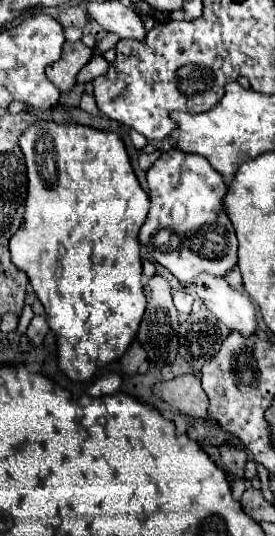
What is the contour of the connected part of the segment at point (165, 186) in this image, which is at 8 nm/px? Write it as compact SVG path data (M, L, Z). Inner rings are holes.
M169 149L147 169L147 185L151 209L139 229L139 243L153 261L187 285L201 273L223 277L237 265L237 237L223 203L227 185L205 157Z

